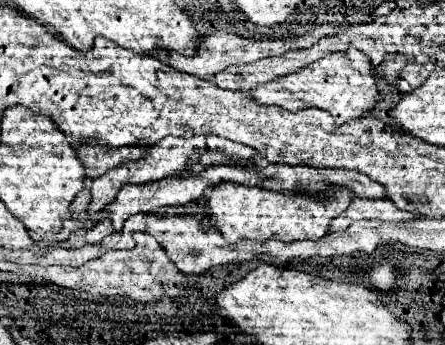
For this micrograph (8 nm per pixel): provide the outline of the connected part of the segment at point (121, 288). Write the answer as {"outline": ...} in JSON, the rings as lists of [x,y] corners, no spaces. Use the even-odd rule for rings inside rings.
{"outline":[[[136,234],[136,246],[132,250],[116,250],[106,252],[104,256],[80,266],[32,266],[32,274],[40,274],[46,282],[66,286],[66,288],[82,288],[90,294],[100,296],[130,296],[138,302],[152,302],[160,300],[164,294],[176,298],[184,292],[188,278],[176,268],[176,264],[166,256],[164,248],[150,236],[150,234]]]}

